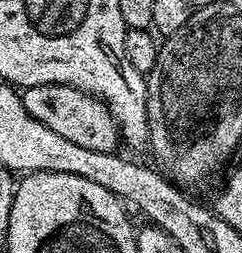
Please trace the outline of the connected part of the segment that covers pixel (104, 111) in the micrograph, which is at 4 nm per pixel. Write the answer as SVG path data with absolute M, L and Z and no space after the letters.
M57 84L29 86L22 95L29 116L45 124L45 128L53 128L57 136L65 136L65 140L73 140L73 144L81 144L81 148L93 148L93 152L112 152L120 145L119 126L100 98Z

